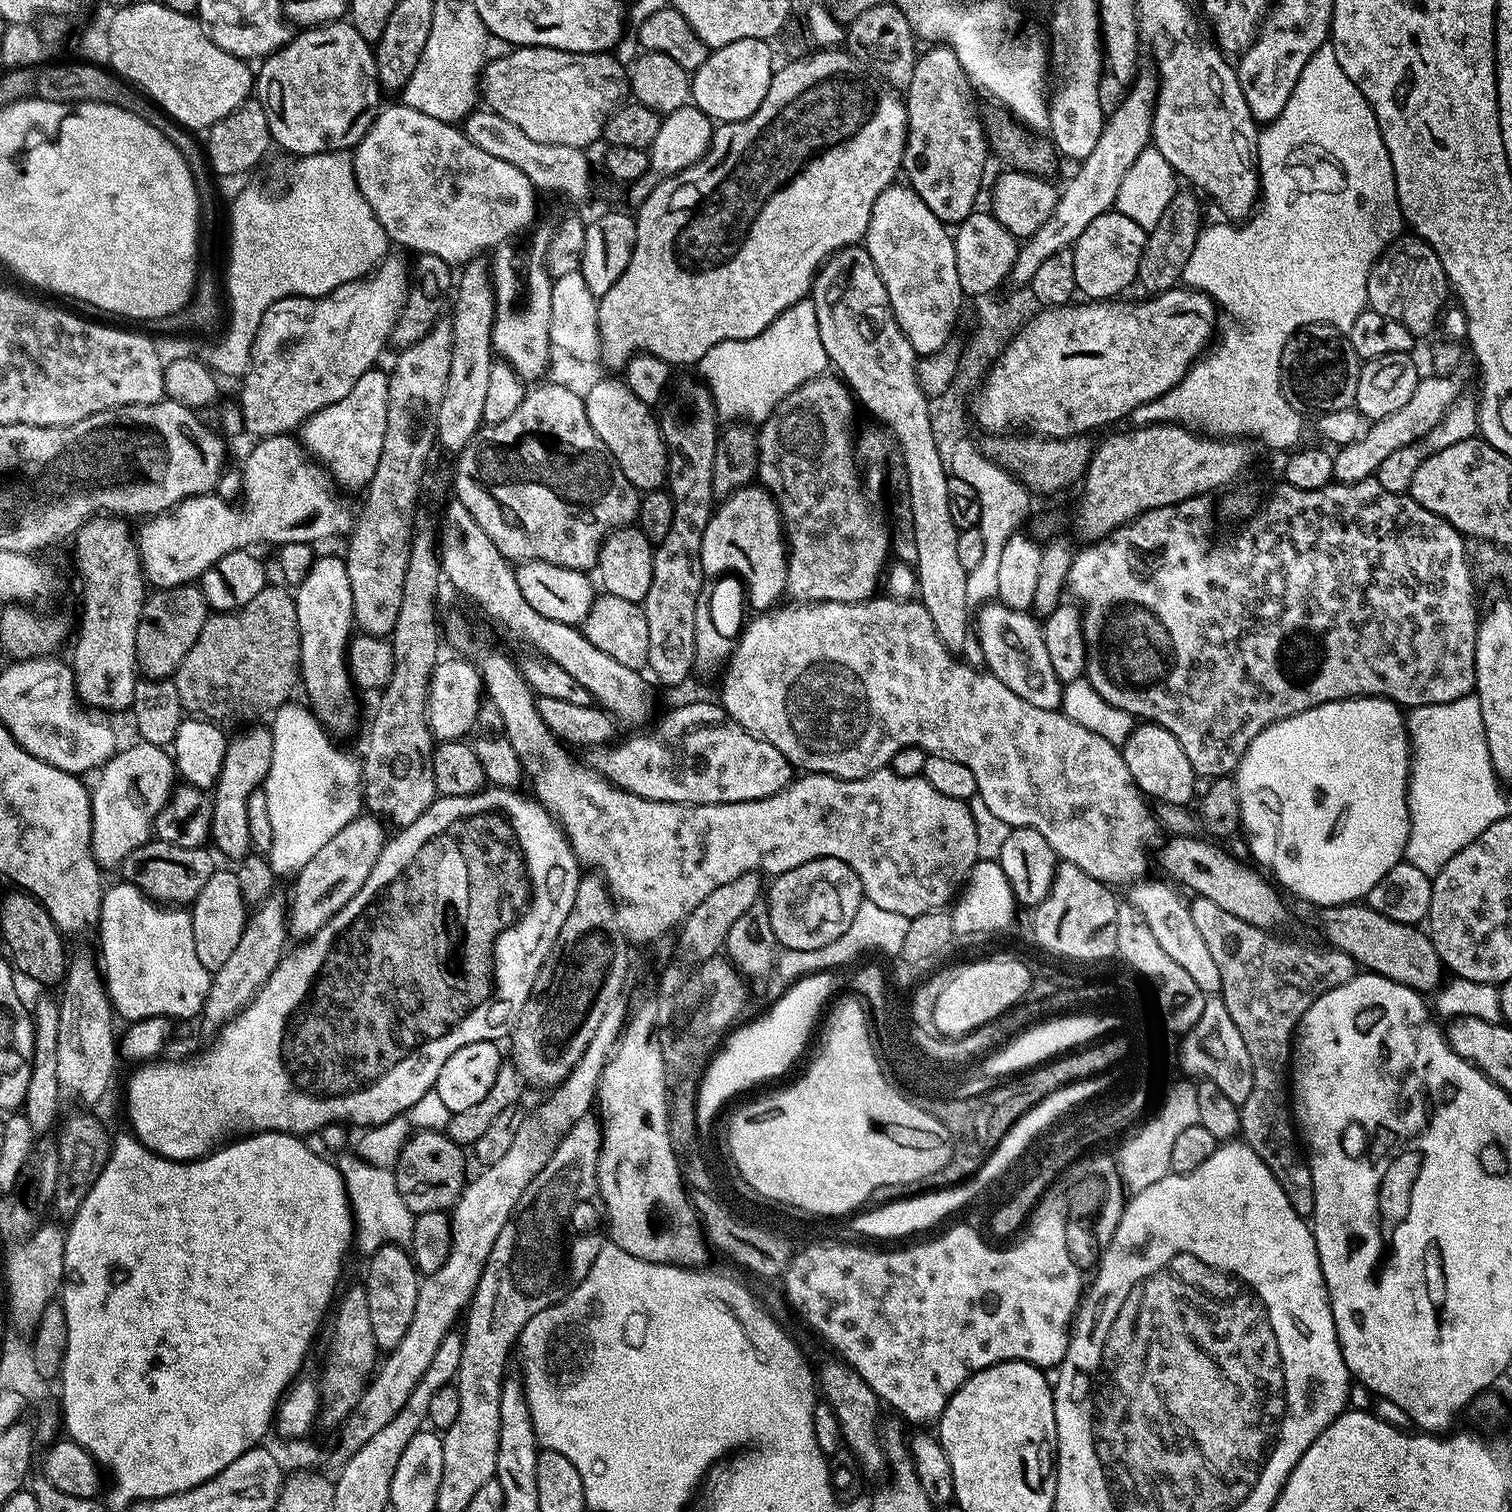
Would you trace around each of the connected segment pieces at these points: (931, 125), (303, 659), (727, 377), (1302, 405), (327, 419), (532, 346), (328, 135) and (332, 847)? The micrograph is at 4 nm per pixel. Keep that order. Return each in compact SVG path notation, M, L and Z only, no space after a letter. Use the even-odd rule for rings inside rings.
M943 43L924 49L919 53L913 78L906 89L908 133L904 143L902 172L903 175L908 175L907 187L913 188L918 198L922 198L926 206L930 206L932 213L945 226L959 226L977 207L980 183L984 180L984 163L987 162L988 156L990 160L990 149L981 117L976 117L976 112L964 93L966 77L954 50Z
M317 555L300 584L295 585L296 625L300 635L300 679L308 695L311 711L329 729L348 728L352 724L352 708L348 699L354 685L348 679L346 649L354 632L350 580L343 559Z
M808 298L787 308L762 334L749 340L722 342L698 362L711 407L724 422L744 422L747 416L763 422L795 388L828 367L828 355L818 338L814 306Z
M1312 324L1299 329L1282 350L1280 393L1286 402L1294 402L1295 412L1323 414L1351 408L1356 402L1356 387L1361 366L1347 335L1326 324Z
M373 366L354 382L346 398L318 410L299 429L298 440L304 451L340 488L364 490L374 478L382 454L382 434L386 434L387 397L388 372Z
M512 242L497 244L491 253L490 281L494 305L492 350L521 380L536 382L548 368L550 294L553 279L546 270L544 254L539 247L515 248L514 245Z
M333 22L320 28L305 28L293 35L292 41L282 45L272 55L263 57L254 80L254 92L264 107L268 129L273 141L281 144L293 157L322 154L323 152L355 149L372 125L378 111L376 92L376 58L369 41L354 30L351 22Z
M370 814L357 816L342 826L342 830L338 830L338 834L295 873L296 885L286 896L287 935L292 940L303 942L311 938L330 917L342 910L342 906L346 906L346 902L350 902L350 898L354 898L354 894L358 894L386 843L386 835L379 824Z

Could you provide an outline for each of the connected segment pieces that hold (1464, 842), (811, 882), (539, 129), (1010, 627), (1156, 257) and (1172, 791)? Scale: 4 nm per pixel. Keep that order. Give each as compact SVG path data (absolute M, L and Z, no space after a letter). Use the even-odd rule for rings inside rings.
M1474 694L1463 696L1454 702L1413 708L1407 713L1406 723L1408 725L1408 738L1412 742L1412 771L1408 773L1408 817L1412 832L1408 836L1408 845L1404 854L1407 863L1418 866L1418 870L1422 870L1427 876L1433 877L1440 873L1442 866L1446 866L1446 862L1450 862L1450 858L1454 858L1454 854L1458 854L1458 850L1470 846L1470 842L1474 842L1474 838L1478 838L1478 834L1482 834L1482 830L1486 830L1494 822L1501 820L1503 816L1509 815L1510 808L1508 808L1507 798L1500 793L1502 784L1496 778L1496 771L1490 760L1490 750L1486 748L1486 730L1482 726L1482 710L1478 706L1478 698Z
M818 858L802 866L794 866L794 870L786 870L771 883L766 888L766 907L772 933L781 949L818 950L818 946L834 942L834 938L846 934L846 926L854 922L854 914L858 914L858 906L865 899L858 874L854 874L846 862L838 862L838 858Z
M513 47L497 60L489 59L479 75L478 92L487 111L514 122L522 134L539 144L561 144L581 150L604 135L604 123L626 96L626 68L615 55L603 52L559 52L553 48Z
M999 602L983 605L974 616L974 636L980 639L980 652L984 655L987 671L998 678L1018 698L1026 698L1038 710L1057 710L1062 702L1064 684L1054 674L1050 654L1046 654L1044 629L1041 621L1028 612L1018 612Z
M1177 191L1170 198L1169 205L1162 211L1158 224L1147 233L1144 249L1140 255L1140 265L1136 275L1139 287L1144 287L1148 294L1168 292L1181 283L1186 262L1194 250L1195 240L1202 227L1200 221L1200 204L1191 196L1191 191Z
M1140 722L1135 725L1122 745L1126 770L1130 770L1132 783L1144 793L1145 797L1151 798L1160 804L1191 805L1191 800L1197 799L1196 783L1198 777L1195 770L1190 766L1190 758L1186 758L1186 750L1162 726L1151 722Z

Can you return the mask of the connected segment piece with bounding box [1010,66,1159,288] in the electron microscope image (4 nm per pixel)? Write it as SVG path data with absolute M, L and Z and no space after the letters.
M1148 68L1139 69L1133 77L1130 87L1127 89L1128 94L1117 103L1116 109L1109 113L1105 119L1102 134L1099 135L1098 143L1084 157L1084 162L1079 166L1076 174L1069 180L1065 188L1061 189L1057 197L1054 214L1050 219L1042 224L1042 226L1034 233L1027 237L1023 244L1017 249L1015 262L1012 266L1010 275L1011 281L1016 282L1017 287L1025 287L1031 283L1035 271L1045 262L1052 254L1056 254L1058 250L1069 248L1075 245L1076 240L1082 236L1083 230L1090 226L1090 222L1096 217L1100 217L1102 213L1111 211L1115 207L1118 188L1122 178L1128 172L1130 166L1140 152L1149 147L1152 136L1153 111L1156 109L1157 90L1159 88L1159 76L1155 69Z

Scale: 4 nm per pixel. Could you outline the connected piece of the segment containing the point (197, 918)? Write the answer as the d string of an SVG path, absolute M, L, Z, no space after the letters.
M213 871L210 882L202 886L195 900L190 905L190 915L193 926L194 951L198 961L205 967L205 970L213 974L222 966L226 958L238 945L242 936L246 921L246 903L238 888L238 878L235 871L220 872Z

